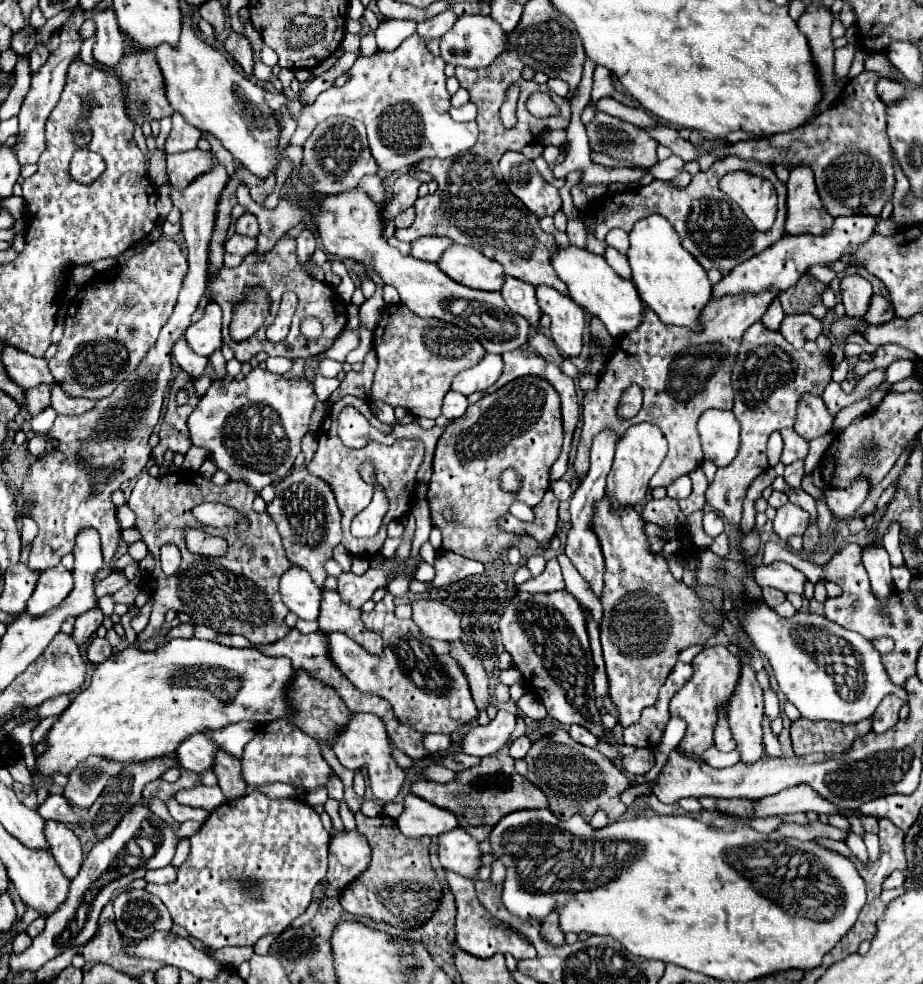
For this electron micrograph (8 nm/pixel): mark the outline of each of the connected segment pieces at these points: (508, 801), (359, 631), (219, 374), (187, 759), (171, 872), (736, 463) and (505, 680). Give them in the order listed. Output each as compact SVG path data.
M510 741L498 753L484 757L480 765L458 773L458 779L452 783L444 785L444 783L432 783L432 781L418 781L412 785L412 793L426 799L428 803L434 803L442 809L456 813L460 819L460 827L468 831L472 837L476 837L478 841L484 841L492 833L492 827L496 827L496 823L504 815L512 811L520 811L520 809L548 807L546 795L538 787L534 787L526 777L516 773L514 759L510 757L508 747L510 747Z
M322 591L322 607L320 607L320 631L332 633L340 631L360 643L368 653L380 655L384 649L382 637L374 631L368 631L360 621L360 609L346 607L346 603L340 599L338 591Z
M216 350L212 356L209 357L209 361L215 371L216 378L214 381L222 381L227 374L226 360L222 356L221 350Z
M198 733L188 737L184 743L180 743L174 755L178 765L188 771L194 773L208 771L212 769L212 755L216 755L216 743L208 735Z
M172 865L146 873L148 883L172 883L174 879L176 879L176 867L172 867Z
M760 321L754 323L744 333L744 339L740 343L740 355L732 371L734 387L732 413L742 427L740 431L742 443L736 459L728 467L716 471L716 479L706 491L708 505L720 511L730 525L740 527L742 501L746 489L762 471L768 469L766 443L770 433L782 427L794 427L796 407L802 395L804 393L820 395L830 381L832 381L832 361L816 347L816 343L810 343L810 349L796 351L778 331L766 329Z
M512 667L510 669L501 671L499 679L500 682L503 683L504 685L511 686L515 683L522 683L524 678L517 668Z

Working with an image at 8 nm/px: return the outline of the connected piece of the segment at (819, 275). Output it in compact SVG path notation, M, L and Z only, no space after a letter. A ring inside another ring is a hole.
M814 265L810 269L810 273L816 277L816 279L822 279L824 283L832 283L832 279L836 277L836 271L832 271L830 267L820 267L820 265Z

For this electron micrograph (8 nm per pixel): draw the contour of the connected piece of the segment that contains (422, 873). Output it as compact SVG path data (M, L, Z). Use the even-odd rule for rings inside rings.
M356 813L356 825L372 847L372 863L342 893L342 907L356 917L370 917L374 923L388 923L400 929L422 927L440 907L444 891L444 879L436 875L430 863L430 839L404 837L388 817L370 819Z

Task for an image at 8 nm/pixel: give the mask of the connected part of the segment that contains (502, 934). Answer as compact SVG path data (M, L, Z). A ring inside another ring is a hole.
M446 871L446 879L448 879L448 883L454 891L454 897L456 897L456 911L458 911L458 915L456 915L456 939L458 939L458 945L462 951L466 951L474 957L480 957L480 959L488 959L494 953L512 953L518 961L536 957L536 949L528 937L520 935L518 931L510 929L506 923L488 915L488 911L476 899L474 883L470 879L464 879L452 871Z

